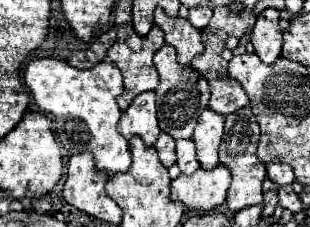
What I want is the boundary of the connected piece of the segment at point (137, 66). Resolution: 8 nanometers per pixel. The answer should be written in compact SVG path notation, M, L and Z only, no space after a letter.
M118 27L118 39L108 49L108 61L116 63L124 77L124 89L140 95L156 89L154 53L164 45L164 33L152 27L146 37L134 33L132 27Z

